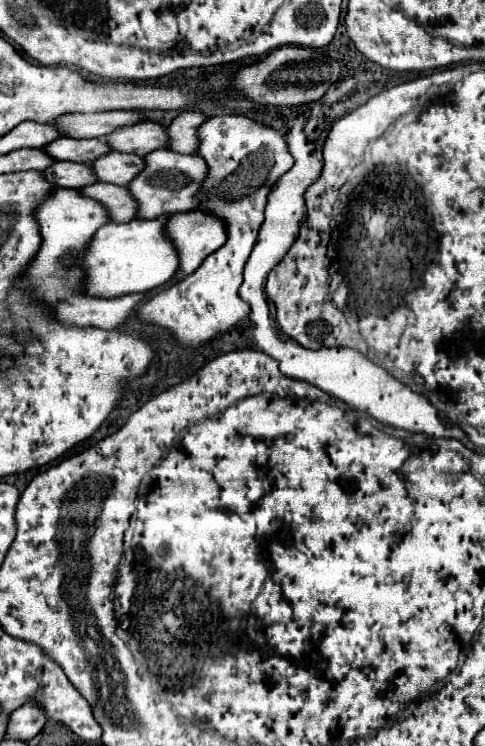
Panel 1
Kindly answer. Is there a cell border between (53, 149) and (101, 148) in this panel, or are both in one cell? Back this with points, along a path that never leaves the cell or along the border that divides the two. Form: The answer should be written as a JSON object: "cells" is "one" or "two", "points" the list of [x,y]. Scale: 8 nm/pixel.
{"cells":"one","points":[[70,146]]}

